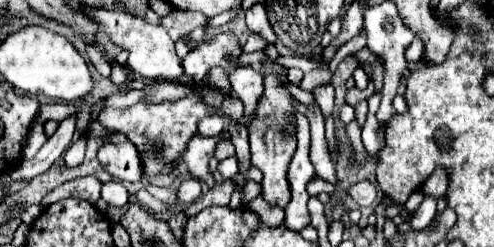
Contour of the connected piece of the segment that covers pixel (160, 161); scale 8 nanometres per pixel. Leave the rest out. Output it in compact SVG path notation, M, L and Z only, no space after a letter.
M210 70L210 74L186 98L180 98L174 102L160 102L160 104L142 102L142 104L124 108L124 110L106 106L100 112L98 122L102 124L102 128L124 134L130 142L134 142L134 146L142 158L142 170L144 170L146 180L150 180L158 174L172 174L172 168L182 160L182 154L184 154L190 138L198 132L198 120L212 116L210 106L206 106L206 102L202 102L198 98L200 86L214 86L216 90L222 90L222 94L232 92L232 84L230 84L228 76L222 74L222 70Z

